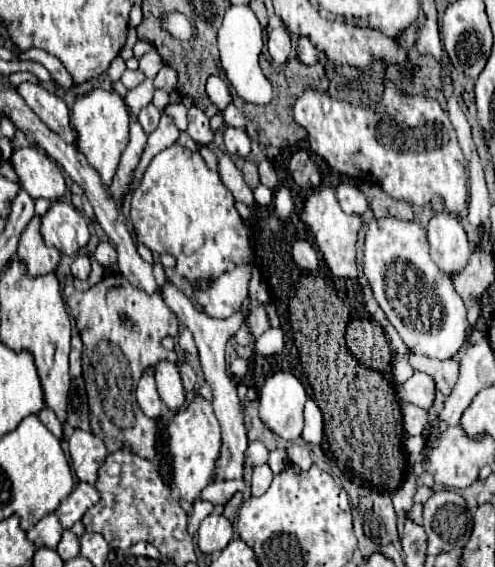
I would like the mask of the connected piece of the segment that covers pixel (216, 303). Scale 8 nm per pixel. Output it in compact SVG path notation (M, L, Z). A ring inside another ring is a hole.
M243 262L233 272L225 272L219 280L211 282L205 290L195 290L199 308L213 318L233 316L245 300L253 264Z

